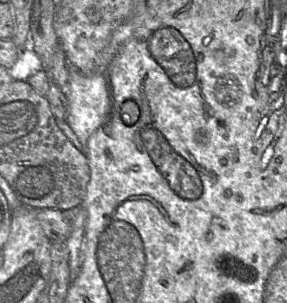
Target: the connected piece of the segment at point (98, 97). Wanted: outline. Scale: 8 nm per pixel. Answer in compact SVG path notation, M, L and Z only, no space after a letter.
M71 65L69 70L69 85L64 93L68 101L68 115L65 121L86 150L89 136L109 114L108 85L100 72L86 76Z

